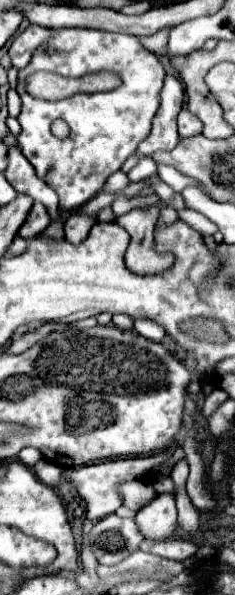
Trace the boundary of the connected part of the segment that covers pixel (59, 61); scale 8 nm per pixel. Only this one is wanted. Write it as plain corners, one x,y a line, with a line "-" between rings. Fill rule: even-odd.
62,28
54,30
50,40
46,44
52,44
58,54
46,54
46,48
36,48
32,54
30,64
18,72
18,86
16,92
22,98
22,112
18,114
18,122
22,126
20,134
16,136
18,148
22,154
28,158
28,162
34,166
38,178
42,178
60,198
60,212
76,212
80,206
84,206
88,200
92,200
96,194
104,190
106,180
120,170
120,166
138,150
138,144
142,138
146,138
152,130
152,118
158,112
160,106
160,90
164,82
164,68
158,60
156,54
146,50
140,42
138,36
128,36
128,34
112,34
112,32
102,32
102,30
92,30
92,28
-
46,70
46,72
56,72
68,78
80,78
84,74
92,72
102,72
110,70
116,72
122,80
122,84
110,92
98,92
98,94
74,94
66,100
60,102
46,102
46,100
36,100
26,94
24,90
24,78
32,72
-
62,118
70,126
70,136
60,140
52,136
50,124

